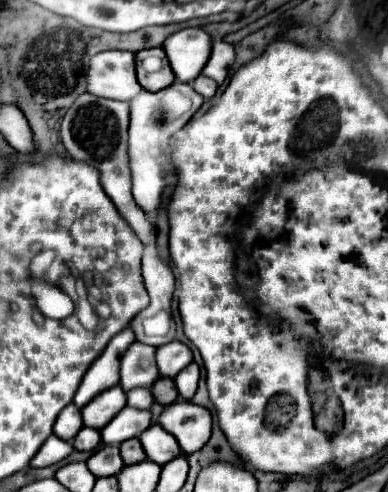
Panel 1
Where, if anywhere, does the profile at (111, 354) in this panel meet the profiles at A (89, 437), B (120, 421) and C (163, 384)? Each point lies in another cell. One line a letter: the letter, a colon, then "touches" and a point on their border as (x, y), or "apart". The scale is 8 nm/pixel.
A: apart
B: apart
C: apart

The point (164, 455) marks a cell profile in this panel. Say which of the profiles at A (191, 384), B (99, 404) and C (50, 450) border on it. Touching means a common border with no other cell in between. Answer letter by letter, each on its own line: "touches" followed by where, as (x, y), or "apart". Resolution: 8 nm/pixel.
A: apart
B: apart
C: apart

